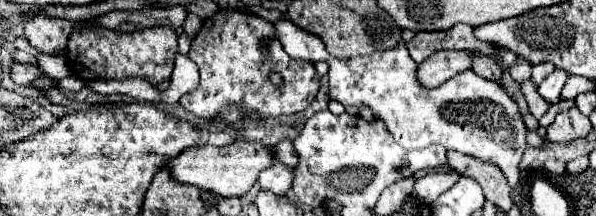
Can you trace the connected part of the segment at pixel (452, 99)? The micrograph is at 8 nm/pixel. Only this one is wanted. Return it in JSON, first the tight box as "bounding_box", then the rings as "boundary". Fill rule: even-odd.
{"bounding_box":[275,19,527,187],"boundary":[[[289,19],[275,21],[275,33],[289,57],[305,59],[305,61],[325,61],[329,65],[329,97],[343,103],[345,107],[347,105],[371,107],[373,115],[379,117],[387,125],[389,133],[401,147],[423,149],[427,145],[443,145],[447,151],[453,149],[453,151],[471,155],[479,161],[497,165],[507,175],[507,181],[511,187],[515,187],[519,183],[519,163],[521,163],[523,151],[527,147],[527,143],[525,143],[527,127],[523,123],[517,103],[499,85],[479,77],[475,71],[469,69],[465,73],[459,73],[457,77],[451,77],[449,81],[445,81],[443,85],[439,85],[435,89],[427,89],[417,81],[417,77],[415,77],[417,63],[411,59],[405,45],[399,45],[395,49],[385,49],[385,51],[379,51],[379,53],[373,53],[367,57],[337,59],[327,53],[325,43],[317,35],[295,27]]]}

